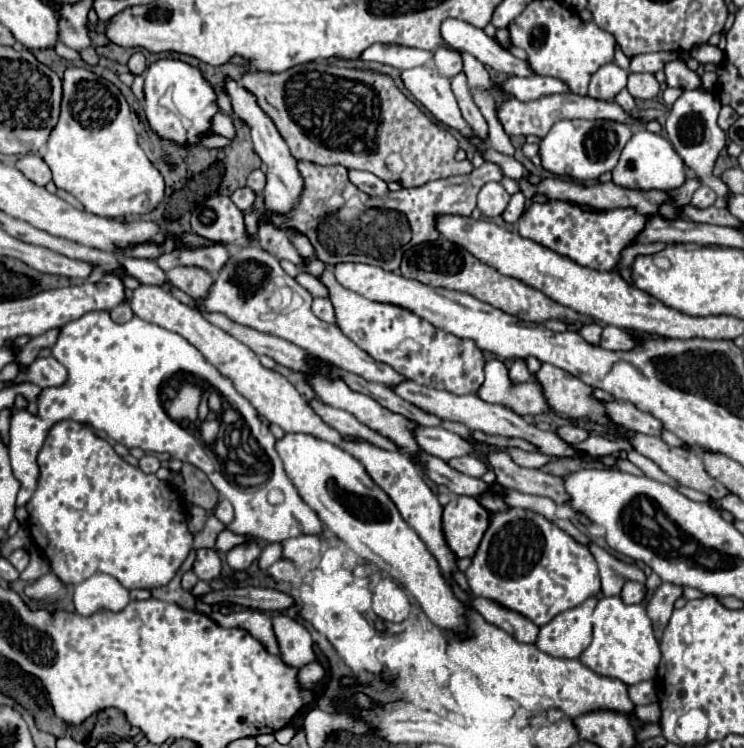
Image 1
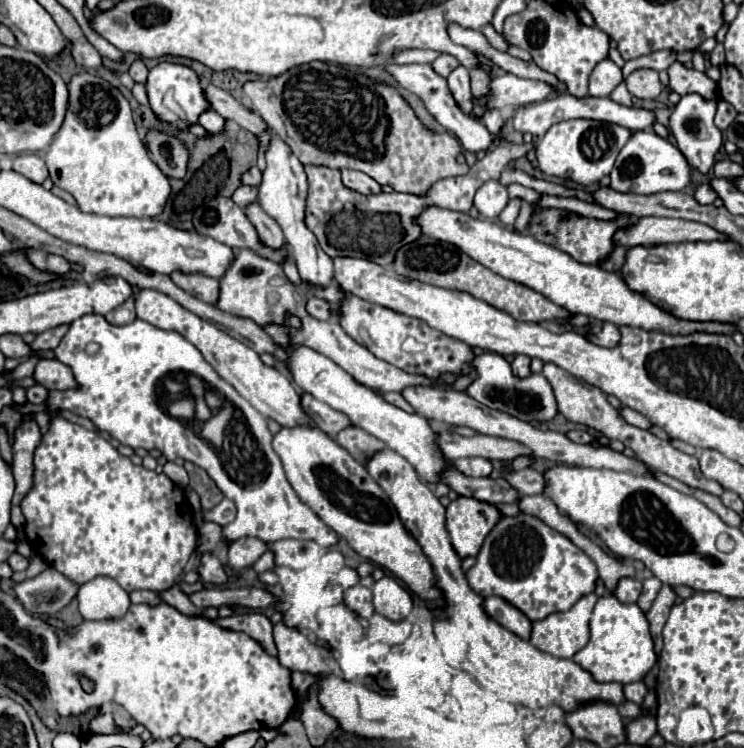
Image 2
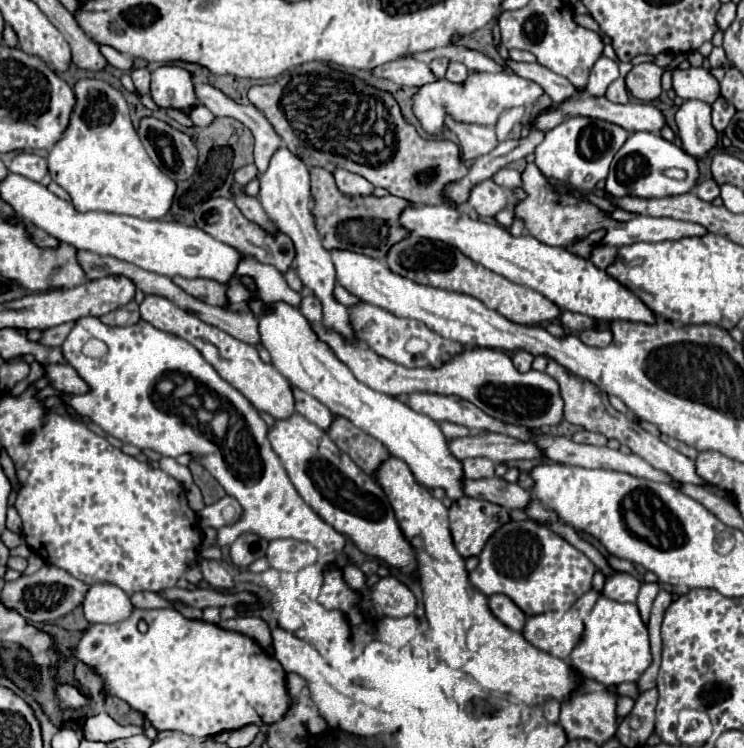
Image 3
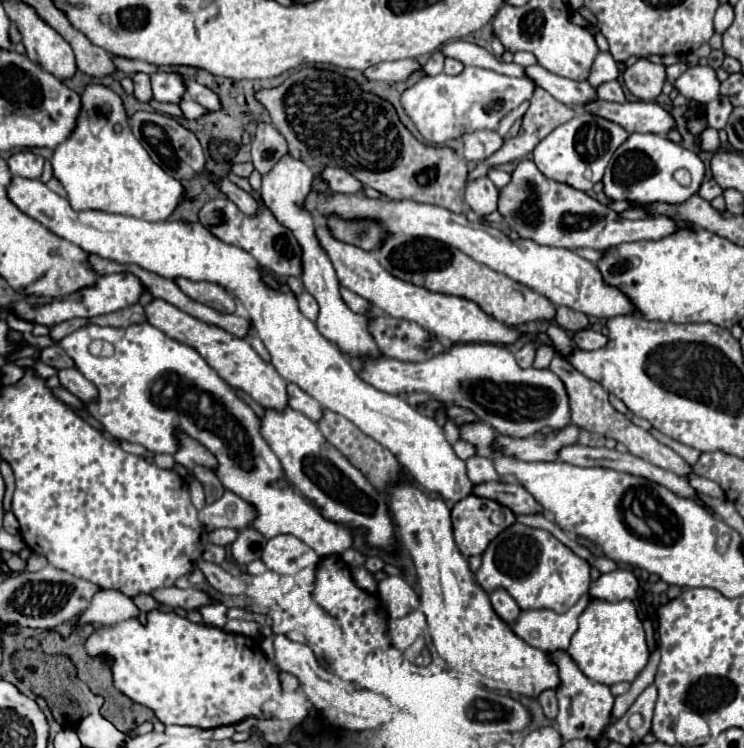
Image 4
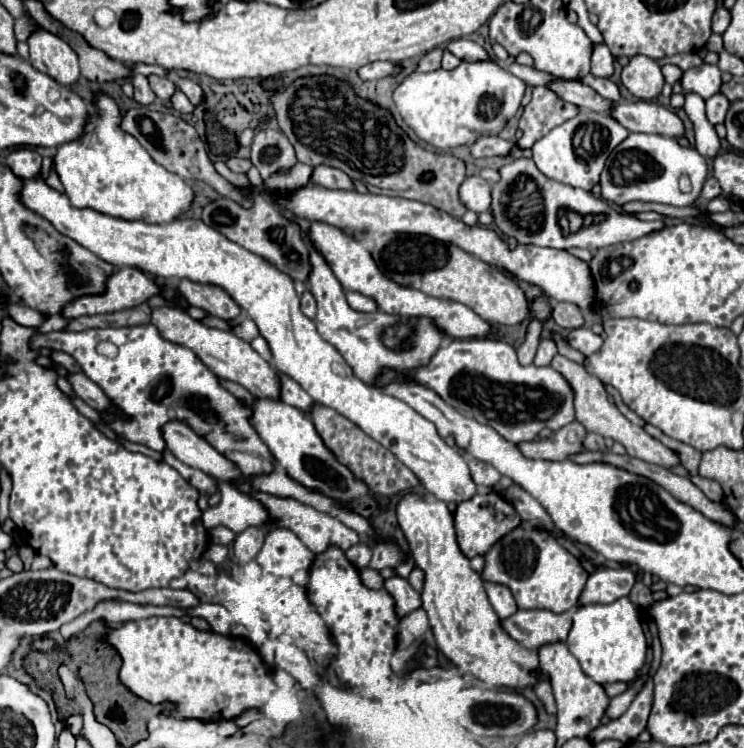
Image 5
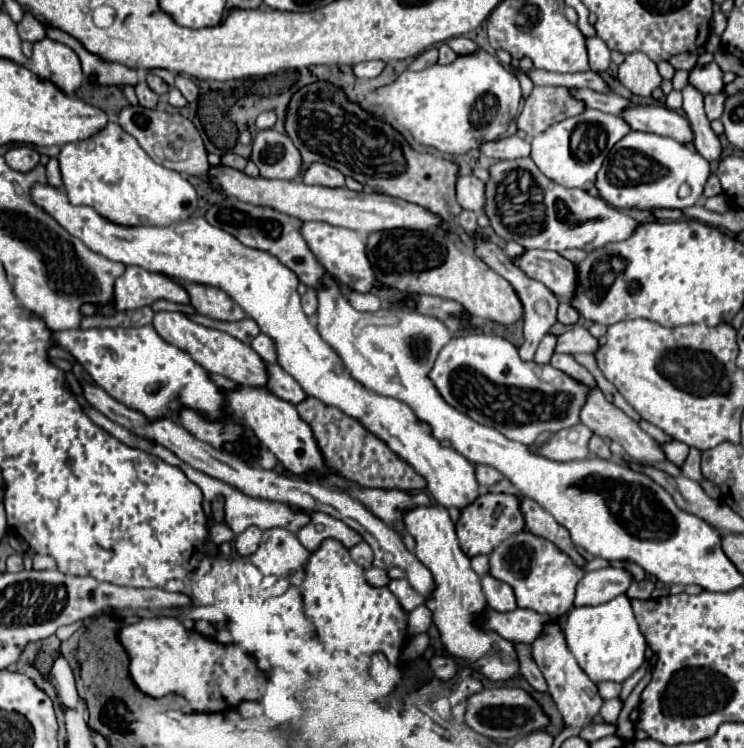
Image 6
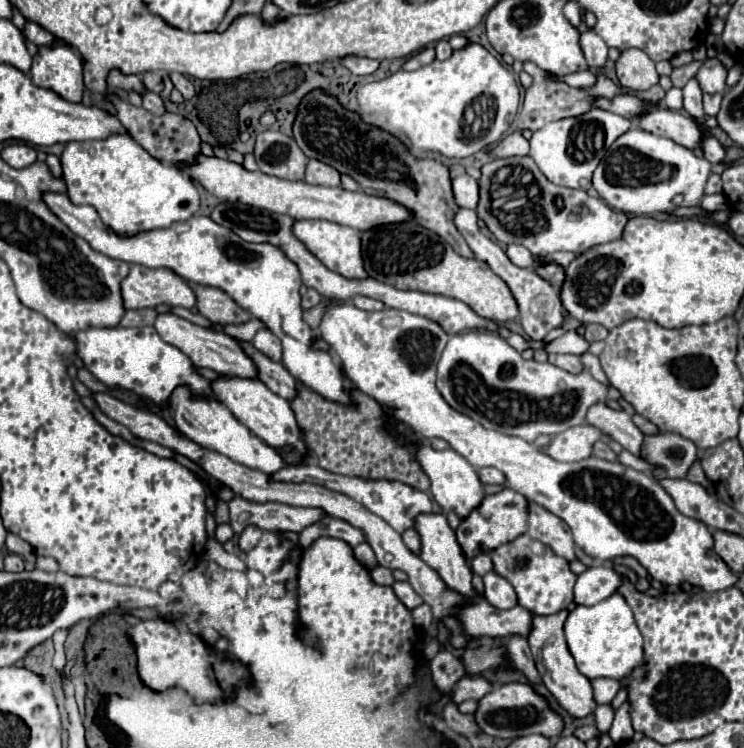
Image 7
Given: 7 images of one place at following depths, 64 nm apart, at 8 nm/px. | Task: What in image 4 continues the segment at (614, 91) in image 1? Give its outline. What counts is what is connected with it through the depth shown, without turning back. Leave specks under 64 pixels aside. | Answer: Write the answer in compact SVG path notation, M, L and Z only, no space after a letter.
M600 52L592 64L592 72L590 72L590 86L596 90L600 84L604 82L612 82L618 78L618 66L614 62L614 58L608 52Z

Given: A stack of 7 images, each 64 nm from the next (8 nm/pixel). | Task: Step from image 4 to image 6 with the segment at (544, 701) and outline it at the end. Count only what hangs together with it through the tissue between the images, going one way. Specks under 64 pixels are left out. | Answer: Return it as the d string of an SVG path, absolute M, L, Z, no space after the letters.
M516 644L516 652L520 652L520 672L522 672L522 676L528 680L528 684L534 690L546 694L548 692L548 684L546 684L546 680L544 680L544 676L540 672L540 668L536 666L536 662L530 656L530 646Z

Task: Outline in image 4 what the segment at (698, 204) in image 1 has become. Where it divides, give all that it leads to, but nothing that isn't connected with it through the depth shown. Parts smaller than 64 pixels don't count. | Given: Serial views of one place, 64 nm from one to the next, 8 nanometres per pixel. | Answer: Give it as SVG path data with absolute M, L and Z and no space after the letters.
M706 180L706 182L702 182L702 186L700 186L700 190L698 190L698 194L704 198L704 200L714 200L716 196L720 196L722 194L722 188L714 182L714 180Z

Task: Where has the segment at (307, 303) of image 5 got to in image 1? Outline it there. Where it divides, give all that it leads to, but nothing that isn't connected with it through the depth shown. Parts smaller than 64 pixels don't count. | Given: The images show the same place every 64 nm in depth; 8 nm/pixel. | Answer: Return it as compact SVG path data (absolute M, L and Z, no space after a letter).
M316 298L314 302L312 302L312 310L314 310L314 314L320 318L320 320L324 320L324 322L334 322L334 308L332 308L332 304L330 304L330 300L328 298Z

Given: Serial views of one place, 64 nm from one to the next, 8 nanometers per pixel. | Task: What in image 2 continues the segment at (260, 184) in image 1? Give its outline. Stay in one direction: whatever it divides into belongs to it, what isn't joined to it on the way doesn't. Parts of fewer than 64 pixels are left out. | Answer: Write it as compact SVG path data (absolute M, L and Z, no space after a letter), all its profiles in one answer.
M252 166L244 176L242 176L242 184L248 184L248 186L260 186L260 180L262 180L262 172L258 170L258 166Z

